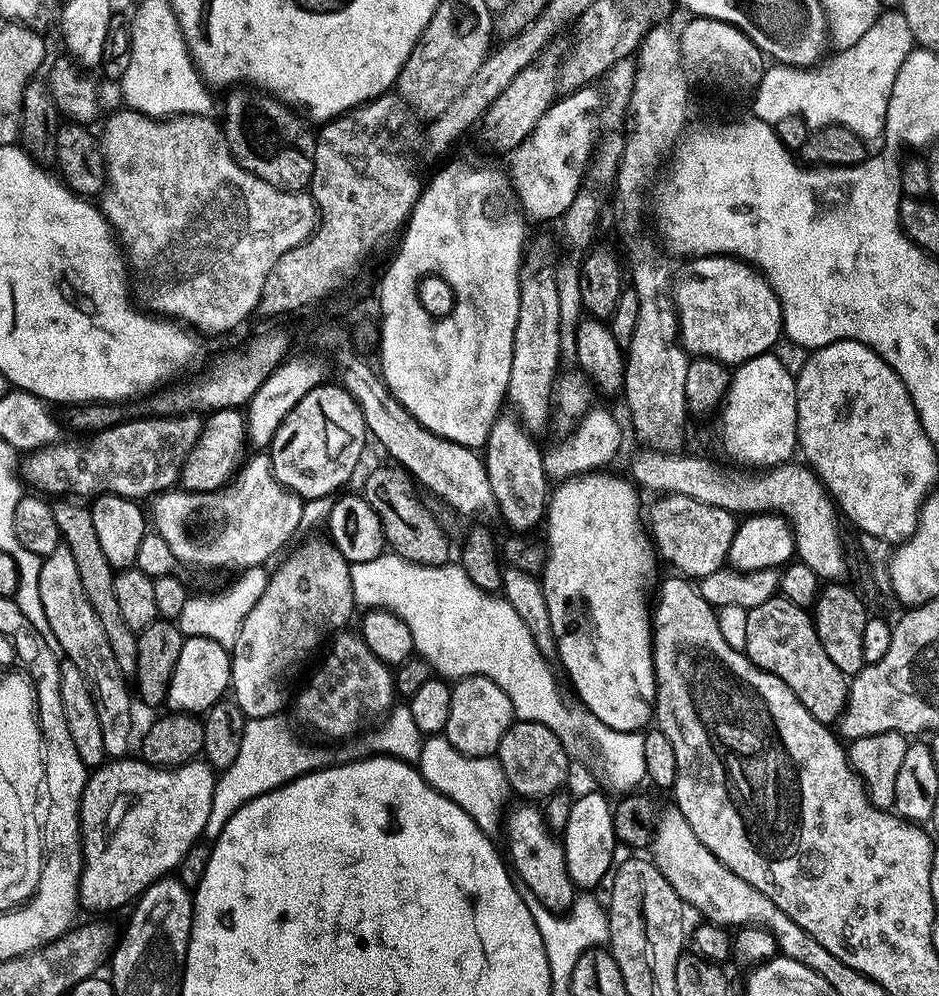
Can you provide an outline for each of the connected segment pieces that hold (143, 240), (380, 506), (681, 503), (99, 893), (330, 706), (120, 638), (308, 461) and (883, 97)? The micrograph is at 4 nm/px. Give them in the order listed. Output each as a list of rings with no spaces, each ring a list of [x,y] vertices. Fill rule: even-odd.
[[[123,110],[116,112],[108,120],[102,135],[102,151],[106,165],[106,187],[102,193],[102,211],[104,219],[112,231],[126,257],[130,269],[130,280],[134,285],[134,296],[149,313],[160,318],[179,322],[197,333],[205,332],[208,336],[224,336],[235,328],[240,328],[252,315],[257,315],[262,298],[262,290],[266,286],[266,278],[295,248],[301,246],[316,235],[318,213],[316,204],[307,191],[283,192],[281,188],[270,186],[270,182],[253,172],[247,172],[232,156],[228,140],[224,136],[223,127],[215,124],[215,119],[207,116],[177,116],[169,119],[152,119],[140,112]]]
[[[403,471],[376,472],[362,489],[362,495],[369,506],[378,514],[384,527],[387,547],[410,563],[434,567],[447,565],[453,558],[452,544],[440,524],[420,505],[418,497],[412,493],[413,481]]]
[[[664,494],[652,509],[647,509],[646,524],[656,545],[659,559],[673,568],[673,573],[693,582],[701,582],[729,567],[728,555],[734,546],[738,520],[733,513],[694,498]]]
[[[132,759],[109,762],[95,769],[89,775],[82,798],[80,833],[84,839],[84,873],[80,879],[80,902],[92,912],[116,912],[135,905],[147,888],[179,869],[186,854],[201,843],[208,831],[218,779],[211,764],[186,762],[180,768],[161,770]]]
[[[348,634],[337,635],[331,641],[333,642],[332,649],[329,650],[324,665],[313,674],[312,681],[301,690],[300,697],[296,700],[297,722],[302,727],[325,736],[328,740],[348,740],[351,736],[358,735],[359,732],[367,733],[375,729],[398,704],[396,677],[393,669],[380,661],[359,635],[344,635]]]
[[[60,502],[53,507],[57,530],[63,543],[74,554],[74,563],[78,565],[78,574],[82,577],[82,590],[86,590],[86,598],[90,598],[90,606],[94,606],[94,614],[98,614],[98,622],[102,622],[102,630],[106,630],[110,650],[114,650],[114,658],[125,678],[135,677],[138,670],[139,635],[126,624],[118,597],[114,590],[117,569],[110,566],[102,545],[98,543],[98,530],[94,530],[94,518],[87,507],[80,502]]]
[[[325,384],[307,394],[277,430],[270,447],[272,473],[283,488],[301,500],[324,500],[334,493],[337,495],[353,478],[369,442],[370,433],[360,404],[343,385]],[[324,414],[336,426],[324,428]]]
[[[887,9],[883,11],[876,26],[866,36],[862,36],[857,42],[851,43],[844,49],[846,50],[838,56],[832,60],[827,59],[815,69],[771,67],[757,85],[754,94],[754,97],[756,96],[753,112],[755,119],[773,126],[780,126],[780,123],[786,121],[790,116],[798,116],[804,119],[812,130],[832,127],[846,128],[865,142],[873,142],[872,140],[876,139],[879,141],[884,135],[894,83],[897,81],[902,66],[905,65],[906,58],[916,50],[909,19],[901,9]]]

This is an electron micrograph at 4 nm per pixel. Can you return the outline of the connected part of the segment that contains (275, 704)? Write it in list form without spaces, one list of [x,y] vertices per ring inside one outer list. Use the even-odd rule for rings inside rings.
[[[305,545],[302,547],[301,552],[296,552],[284,565],[281,566],[277,572],[271,573],[271,580],[269,582],[268,589],[262,596],[262,600],[254,607],[250,616],[246,618],[246,622],[243,623],[242,630],[239,631],[238,642],[230,650],[232,653],[232,694],[238,704],[239,708],[243,710],[243,714],[249,720],[265,720],[268,717],[281,715],[280,713],[286,704],[286,694],[282,690],[282,680],[284,674],[289,668],[294,668],[298,664],[302,663],[304,658],[308,657],[318,646],[318,642],[322,636],[331,637],[333,634],[339,633],[352,620],[352,615],[358,612],[358,607],[355,602],[354,590],[352,589],[351,567],[348,566],[333,566],[330,564],[319,563],[316,554],[310,547]]]

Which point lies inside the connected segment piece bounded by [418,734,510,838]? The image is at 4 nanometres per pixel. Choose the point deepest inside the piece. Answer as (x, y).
(443, 768)

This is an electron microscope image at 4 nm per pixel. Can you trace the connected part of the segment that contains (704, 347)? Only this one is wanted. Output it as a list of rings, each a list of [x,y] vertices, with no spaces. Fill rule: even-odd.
[[[702,256],[692,258],[687,261],[688,264],[680,272],[680,277],[675,277],[674,288],[676,284],[676,306],[674,304],[674,312],[678,317],[678,340],[685,352],[692,358],[703,358],[705,360],[716,360],[719,364],[725,366],[739,366],[747,360],[753,360],[759,356],[767,356],[773,351],[772,348],[784,336],[784,311],[780,305],[780,300],[776,296],[776,291],[773,290],[767,277],[764,273],[753,268],[752,265],[744,263],[743,260],[729,258],[727,256]]]

